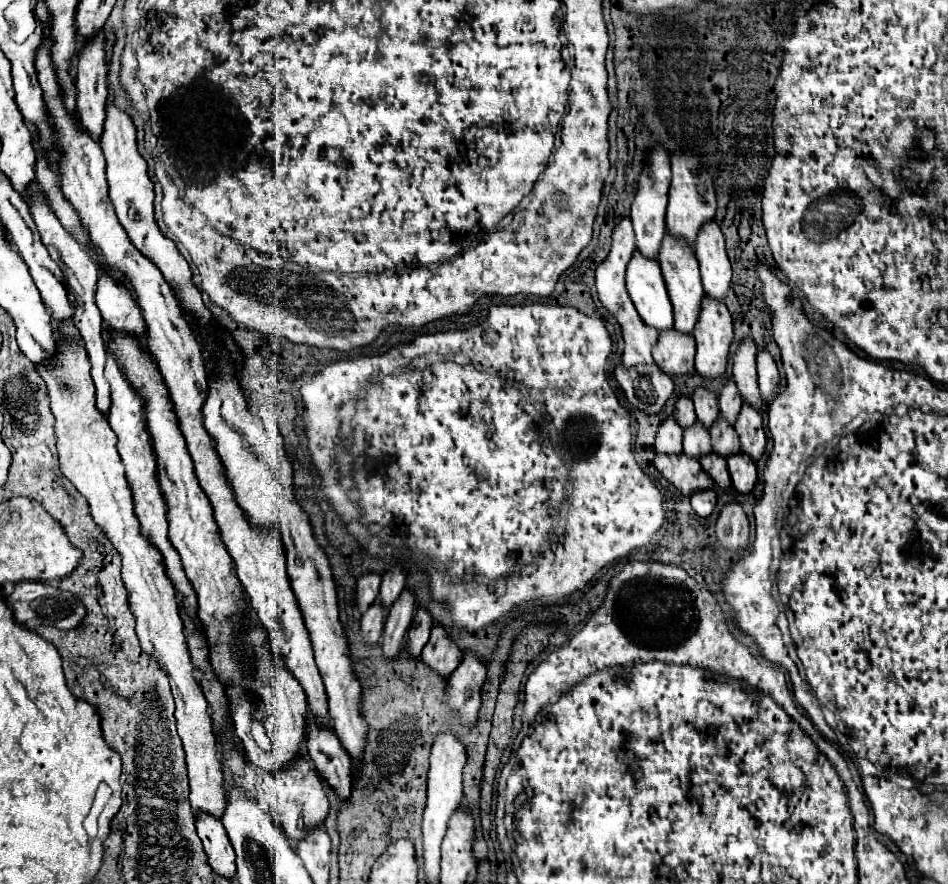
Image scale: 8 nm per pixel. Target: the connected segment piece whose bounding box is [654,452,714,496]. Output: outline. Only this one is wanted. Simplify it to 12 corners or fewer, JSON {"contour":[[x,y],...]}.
{"contour":[[656,456],[654,466],[684,496],[714,488],[700,460]]}

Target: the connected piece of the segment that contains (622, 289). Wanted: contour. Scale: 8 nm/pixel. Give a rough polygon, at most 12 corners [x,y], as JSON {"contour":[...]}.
{"contour":[[624,216],[596,268],[602,306],[618,320],[624,366],[652,364],[658,332],[638,316],[624,274],[634,230]]}

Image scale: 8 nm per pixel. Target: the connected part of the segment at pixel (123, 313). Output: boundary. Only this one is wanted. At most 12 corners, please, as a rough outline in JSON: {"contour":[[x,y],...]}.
{"contour":[[102,270],[96,304],[108,326],[138,336],[146,324],[134,296]]}

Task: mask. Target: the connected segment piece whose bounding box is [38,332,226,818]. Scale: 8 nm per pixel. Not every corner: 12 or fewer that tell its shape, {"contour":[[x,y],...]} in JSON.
{"contour":[[86,348],[42,364],[60,470],[122,554],[142,650],[170,678],[192,814],[224,770],[174,584],[140,532]]}

